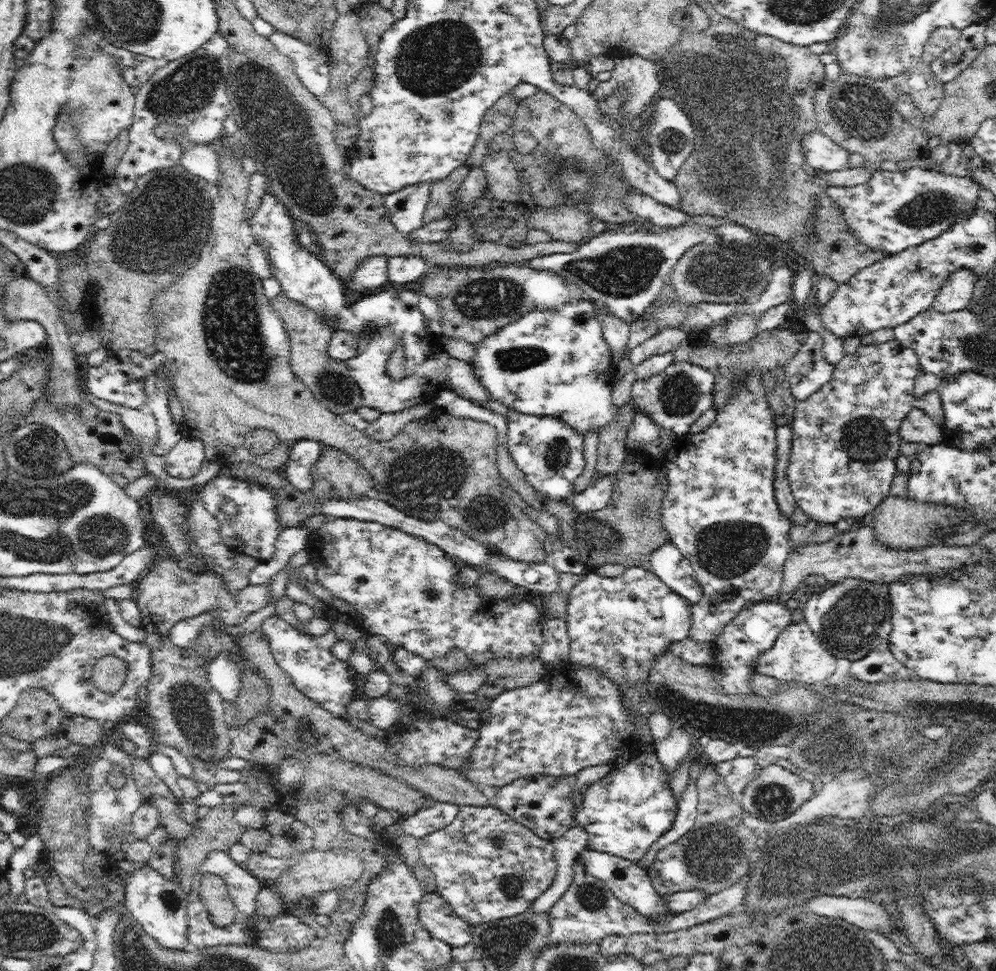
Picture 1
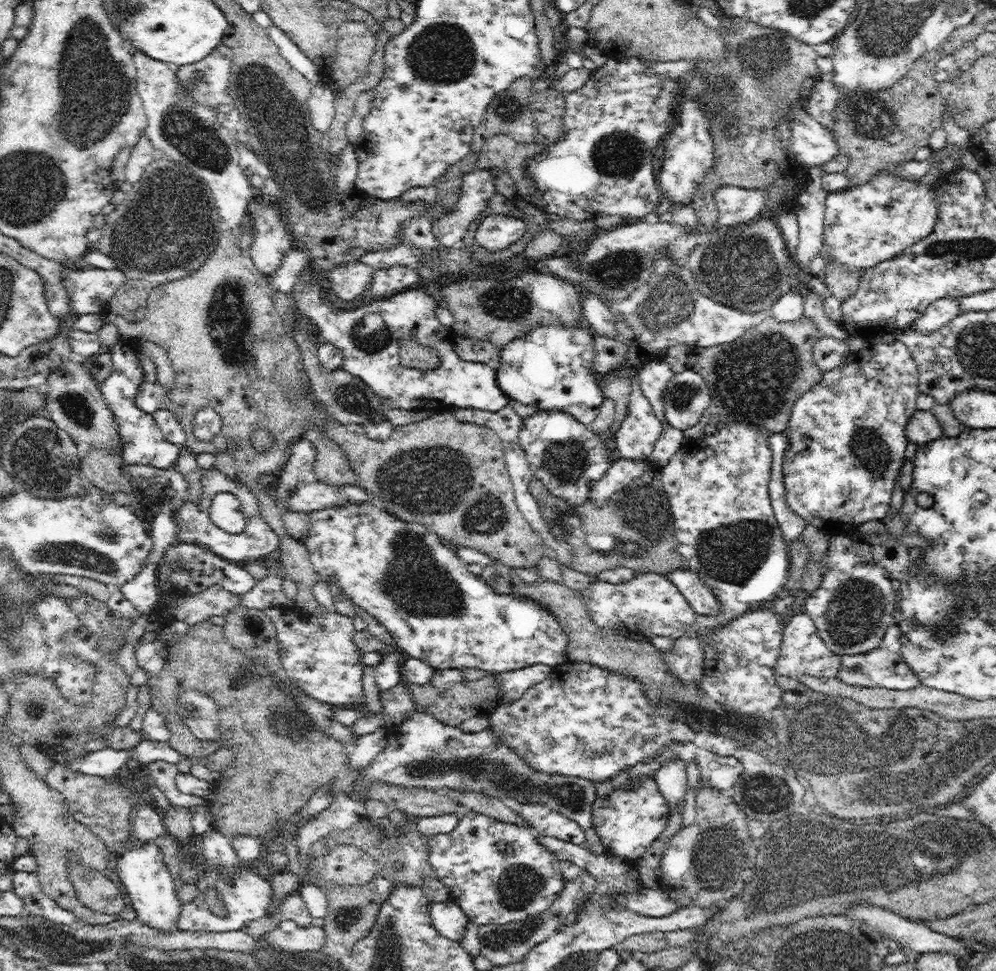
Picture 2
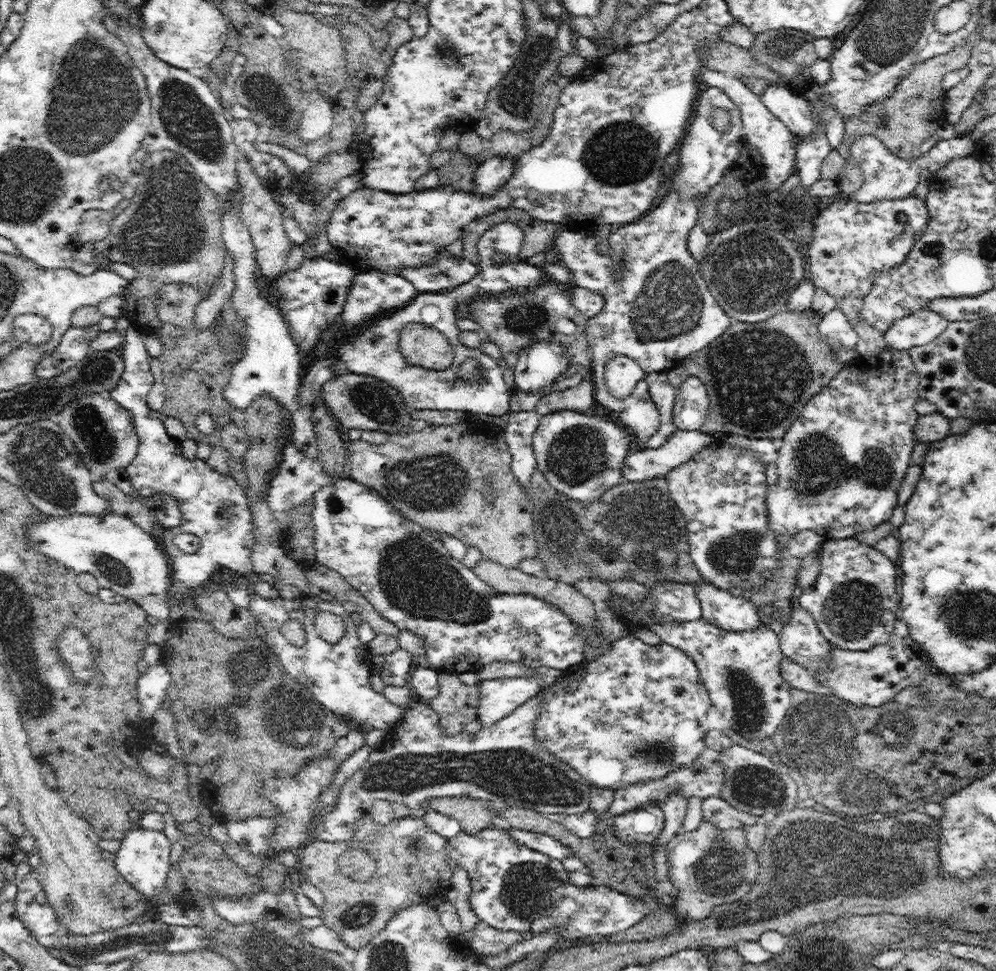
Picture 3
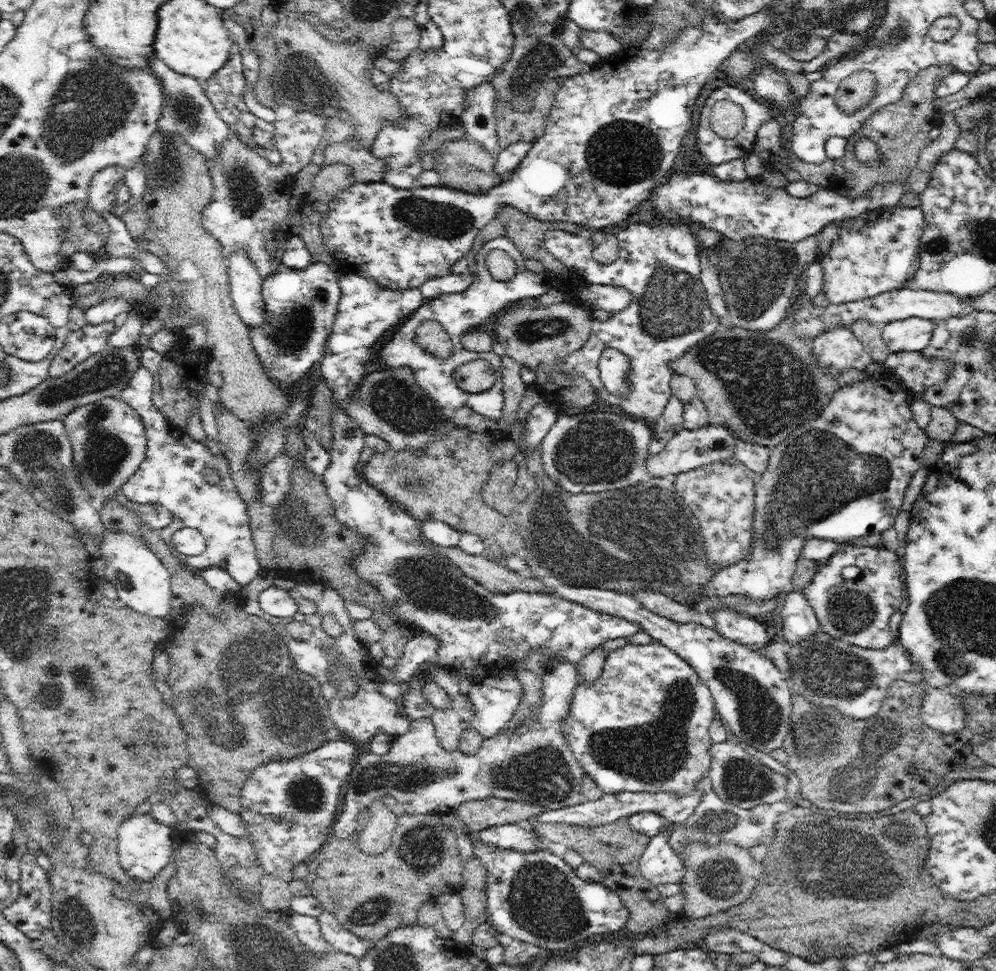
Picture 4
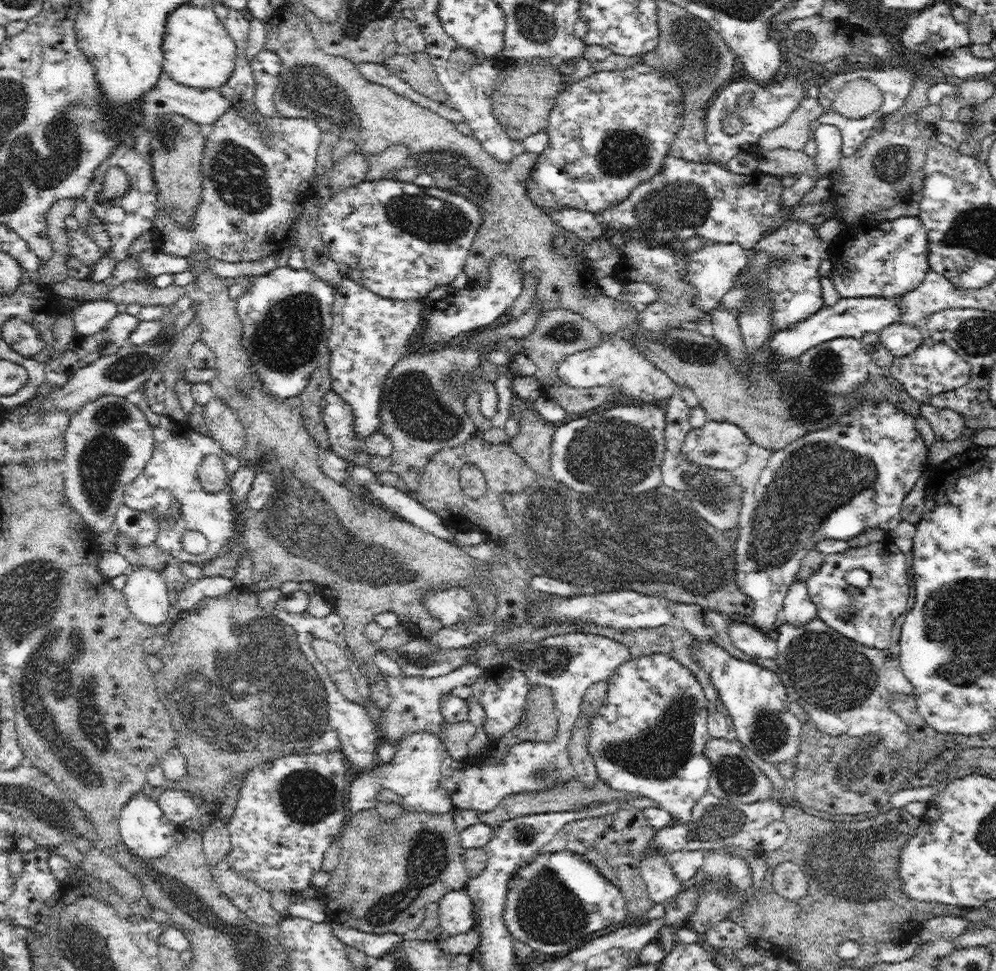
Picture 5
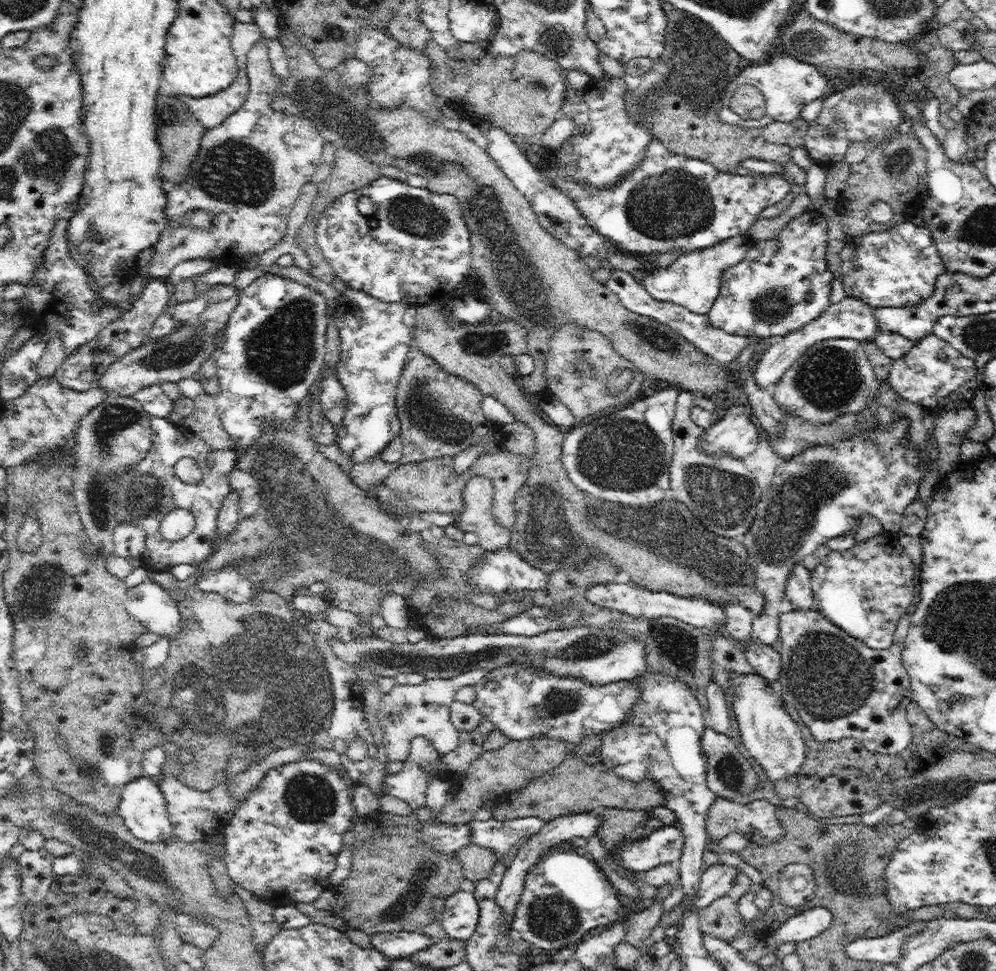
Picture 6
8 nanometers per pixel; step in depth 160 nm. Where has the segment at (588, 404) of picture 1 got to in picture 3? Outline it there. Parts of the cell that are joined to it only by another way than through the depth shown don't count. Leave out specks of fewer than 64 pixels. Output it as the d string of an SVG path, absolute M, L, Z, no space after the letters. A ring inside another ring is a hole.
M540 340L522 348L512 366L515 390L538 392L560 380L570 364L569 354L561 342Z

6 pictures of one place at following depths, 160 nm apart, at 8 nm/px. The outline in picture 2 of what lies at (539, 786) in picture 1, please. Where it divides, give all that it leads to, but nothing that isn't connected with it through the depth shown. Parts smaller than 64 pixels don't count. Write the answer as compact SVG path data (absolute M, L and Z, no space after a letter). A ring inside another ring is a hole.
M518 802L518 814L526 819L526 824L537 836L556 837L566 842L582 845L584 830L561 812L554 811L539 802Z

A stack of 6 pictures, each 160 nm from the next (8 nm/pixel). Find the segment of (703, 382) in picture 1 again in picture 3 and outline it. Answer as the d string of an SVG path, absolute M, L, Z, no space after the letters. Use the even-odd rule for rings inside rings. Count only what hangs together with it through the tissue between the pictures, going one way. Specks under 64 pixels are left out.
M690 373L681 387L675 390L672 413L674 425L685 431L700 430L710 408L706 385Z

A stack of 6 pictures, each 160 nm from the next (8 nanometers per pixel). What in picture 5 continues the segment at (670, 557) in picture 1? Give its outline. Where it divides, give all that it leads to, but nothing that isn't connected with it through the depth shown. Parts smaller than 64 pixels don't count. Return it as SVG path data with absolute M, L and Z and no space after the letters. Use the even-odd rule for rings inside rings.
M730 622L728 633L736 649L748 656L777 657L778 649L773 633L766 634L764 630L742 622Z

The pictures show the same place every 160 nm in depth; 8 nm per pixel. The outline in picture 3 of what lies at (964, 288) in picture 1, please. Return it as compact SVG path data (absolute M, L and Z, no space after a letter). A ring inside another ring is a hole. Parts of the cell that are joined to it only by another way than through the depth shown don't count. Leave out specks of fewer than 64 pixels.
M922 308L900 318L887 328L884 343L896 350L924 346L944 332L949 320L933 310Z

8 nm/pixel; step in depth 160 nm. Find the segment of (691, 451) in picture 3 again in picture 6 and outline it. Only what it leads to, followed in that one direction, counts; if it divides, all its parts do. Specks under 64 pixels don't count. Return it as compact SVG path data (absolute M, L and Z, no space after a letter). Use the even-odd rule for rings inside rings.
M744 405L731 406L727 411L728 413L720 420L704 429L704 434L700 438L698 447L702 451L706 451L708 455L714 455L714 457L732 455L736 459L744 459L748 457L748 454L756 450L759 442L759 425L749 407L745 407Z

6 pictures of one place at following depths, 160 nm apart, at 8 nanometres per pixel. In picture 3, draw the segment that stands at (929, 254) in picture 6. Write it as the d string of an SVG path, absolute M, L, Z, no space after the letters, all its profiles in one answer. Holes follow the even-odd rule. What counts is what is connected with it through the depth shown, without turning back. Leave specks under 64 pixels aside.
M914 194L901 200L858 203L852 198L836 199L819 212L809 244L808 277L816 289L825 290L837 301L846 296L866 296L874 278L906 261L922 231L928 226L926 200Z

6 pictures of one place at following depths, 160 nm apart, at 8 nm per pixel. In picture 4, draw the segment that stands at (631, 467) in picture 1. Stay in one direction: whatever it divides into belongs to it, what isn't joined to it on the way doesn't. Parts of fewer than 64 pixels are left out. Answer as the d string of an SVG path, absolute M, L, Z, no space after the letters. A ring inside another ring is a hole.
M539 446L526 452L525 461L527 471L535 475L536 479L531 496L522 502L514 497L512 490L517 480L517 464L512 460L498 460L492 466L481 493L484 502L504 514L513 528L523 536L528 566L533 577L550 587L574 585L624 593L652 590L681 604L690 604L694 598L702 596L702 586L714 578L716 567L710 567L698 519L676 492L671 477L656 476L634 486L600 493L568 494L562 493L561 486L548 477Z

